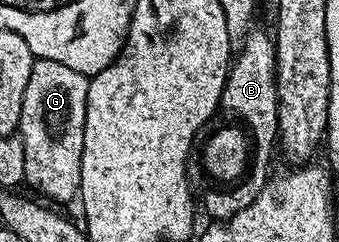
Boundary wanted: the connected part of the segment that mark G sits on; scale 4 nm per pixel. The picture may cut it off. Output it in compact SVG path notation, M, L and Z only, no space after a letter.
M33 59L30 82L26 82L26 98L22 98L22 118L18 129L18 135L25 145L27 154L24 184L37 188L42 195L49 196L52 200L75 201L80 191L80 163L84 149L88 82L89 77L78 74L78 70L70 70L70 66L62 66L62 62Z

